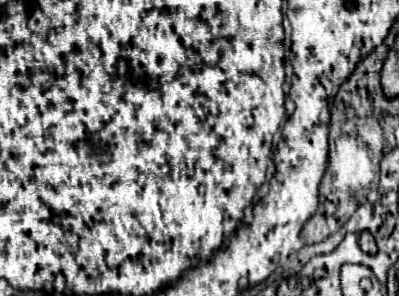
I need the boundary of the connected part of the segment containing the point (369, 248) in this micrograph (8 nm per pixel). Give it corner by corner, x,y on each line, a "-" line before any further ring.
363,230
363,232
359,234
359,246
361,246
363,252
369,252
369,254
375,254
375,252
377,252
375,238
373,238
371,232
367,232
367,230

